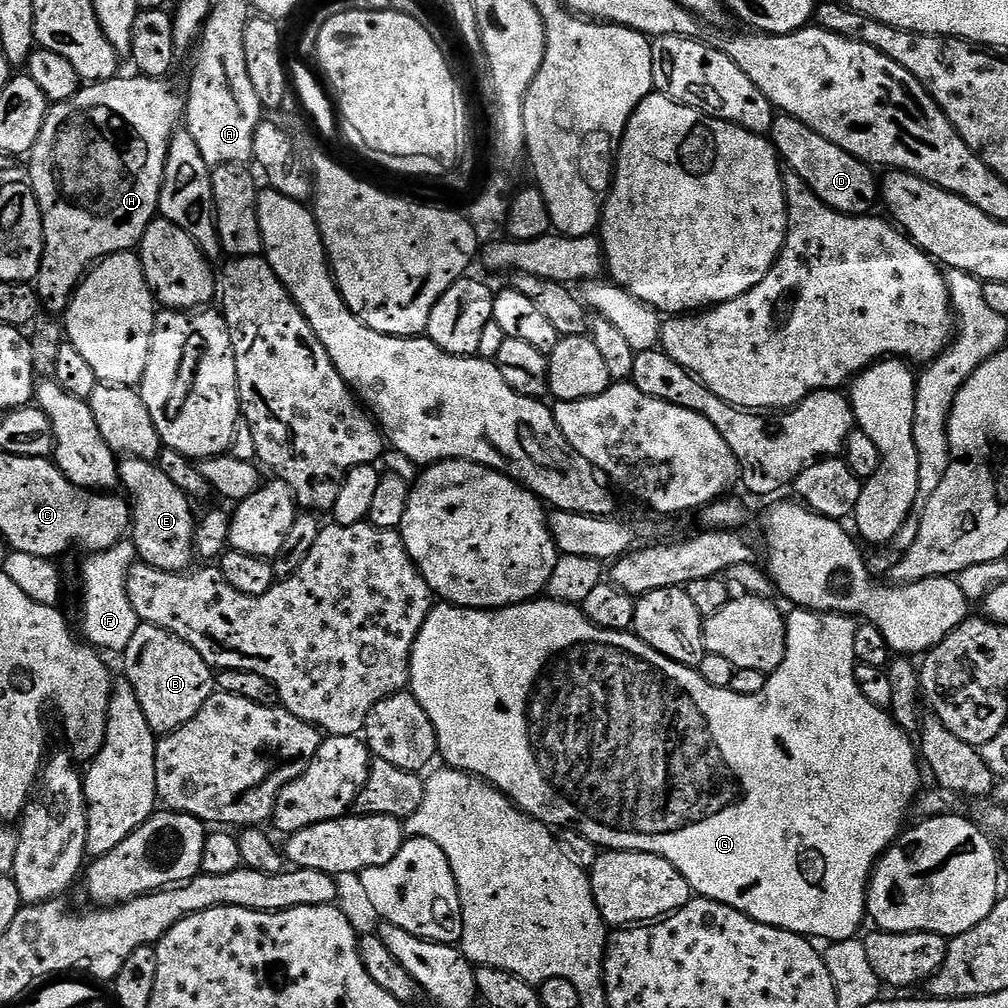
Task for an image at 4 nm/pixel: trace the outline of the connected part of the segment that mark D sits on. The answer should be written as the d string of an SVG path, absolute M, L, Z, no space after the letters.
M777 115L772 121L772 128L768 133L769 139L776 148L776 153L781 161L804 182L808 188L824 205L838 213L845 213L847 216L864 216L869 215L878 204L880 198L880 184L876 180L873 167L864 163L860 159L854 158L853 155L846 153L841 147L835 146L829 139L822 138L814 130L810 130L802 122L798 122L793 116Z

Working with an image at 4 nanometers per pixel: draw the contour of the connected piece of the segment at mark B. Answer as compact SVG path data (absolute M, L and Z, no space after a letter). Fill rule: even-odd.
M141 623L122 653L123 675L134 686L142 714L150 722L150 730L167 734L190 722L202 709L203 703L214 693L214 670L182 638L153 624Z

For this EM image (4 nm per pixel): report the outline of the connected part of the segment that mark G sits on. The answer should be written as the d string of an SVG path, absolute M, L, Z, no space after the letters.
M537 598L528 600L524 604L511 604L509 608L489 608L485 610L482 608L457 608L454 604L440 602L433 607L432 613L426 618L426 622L412 647L410 691L424 707L430 722L434 726L436 747L442 760L444 756L443 763L449 768L458 768L461 772L478 776L481 780L485 780L487 784L493 784L502 795L509 797L513 804L517 804L527 816L532 816L535 820L548 825L553 830L569 828L575 832L581 832L586 838L590 838L590 842L594 842L604 850L649 852L655 856L666 858L666 862L673 864L683 874L697 897L722 902L763 924L769 924L775 928L785 928L798 933L799 936L815 938L817 941L851 940L859 933L856 931L859 930L860 923L866 920L866 893L872 870L876 867L877 860L883 856L884 851L896 841L896 837L901 832L905 831L906 823L904 824L904 819L907 818L908 812L910 816L910 809L913 807L916 797L922 791L922 785L920 785L921 765L918 763L917 745L907 733L904 733L896 725L891 711L874 706L874 702L862 698L862 690L858 690L858 682L856 681L857 662L854 658L854 634L857 627L857 621L853 617L839 616L837 612L809 612L807 608L796 608L792 610L792 613L789 611L786 616L786 654L782 658L782 666L778 666L778 670L771 672L766 686L762 686L762 690L758 690L758 694L739 696L723 688L710 686L710 682L706 682L706 678L702 678L697 669L687 668L685 664L679 664L662 654L658 654L658 650L654 650L646 642L642 642L640 637L631 631L615 632L614 630L599 628L597 624L591 624L585 618L583 611L575 604L563 604L562 601L551 598Z

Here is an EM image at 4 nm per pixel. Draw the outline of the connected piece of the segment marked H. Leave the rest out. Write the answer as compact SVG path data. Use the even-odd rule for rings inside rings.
M131 74L132 76L117 75L111 80L97 80L81 87L80 91L61 104L52 104L48 110L48 117L42 126L42 134L38 134L38 142L32 147L28 164L28 176L30 187L42 214L42 226L44 227L44 253L40 269L34 281L36 294L40 298L40 303L49 313L63 314L68 310L68 303L72 301L72 295L76 292L81 280L88 275L90 269L105 260L108 256L113 256L119 252L131 252L139 245L140 239L146 234L146 230L157 219L160 206L160 191L164 181L164 171L166 170L166 158L168 157L168 147L172 142L172 136L178 130L176 124L185 119L186 104L176 92L168 85L167 79L149 80L147 76Z

